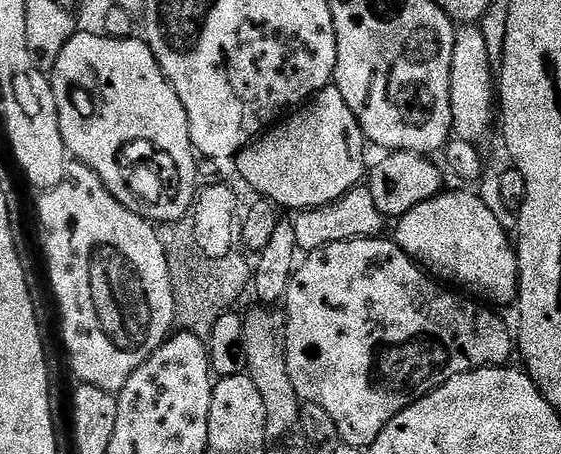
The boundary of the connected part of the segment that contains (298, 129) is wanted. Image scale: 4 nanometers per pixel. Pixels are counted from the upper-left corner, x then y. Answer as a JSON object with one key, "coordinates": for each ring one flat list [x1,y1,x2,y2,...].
{"coordinates":[[335,85,323,87,317,95,313,95,307,103,303,104,299,109,293,110,283,121,275,124,271,129,264,132,259,139,248,144,239,155,235,156,234,164,240,170,239,178,243,182,249,183,255,191,257,196,268,199,270,202,275,203,277,208,284,209,289,207,292,213,299,213,301,211,309,211,311,207,321,207,327,203,333,203,338,197,342,197,350,189,361,186,363,177,366,175,366,167,364,171,364,151,366,147,366,140,364,133,360,128,360,122,354,117,354,113,350,109,350,105,346,105,345,99,342,98,342,93,338,93]]}

